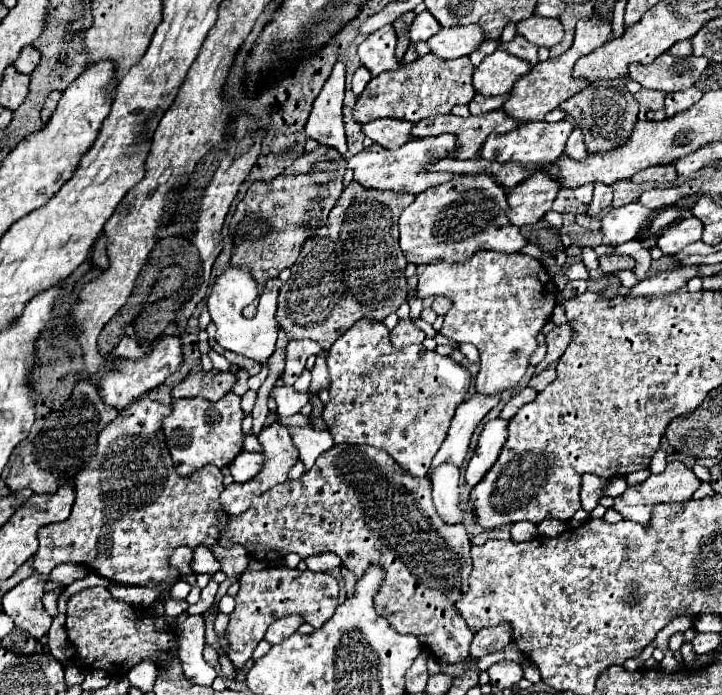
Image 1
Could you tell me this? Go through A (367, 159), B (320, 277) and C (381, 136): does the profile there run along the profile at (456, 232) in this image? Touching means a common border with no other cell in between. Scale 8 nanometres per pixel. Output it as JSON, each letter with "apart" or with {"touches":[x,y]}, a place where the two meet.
{"A":{"touches":[433,186]},"B":{"touches":[399,232]},"C":"apart"}

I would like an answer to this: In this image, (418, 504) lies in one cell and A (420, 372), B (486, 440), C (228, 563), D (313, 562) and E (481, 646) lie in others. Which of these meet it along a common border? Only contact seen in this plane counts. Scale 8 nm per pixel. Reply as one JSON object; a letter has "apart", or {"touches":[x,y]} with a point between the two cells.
{"A":{"touches":[387,453]},"B":"apart","C":{"touches":[233,546]},"D":{"touches":[325,552]},"E":{"touches":[470,646]}}

